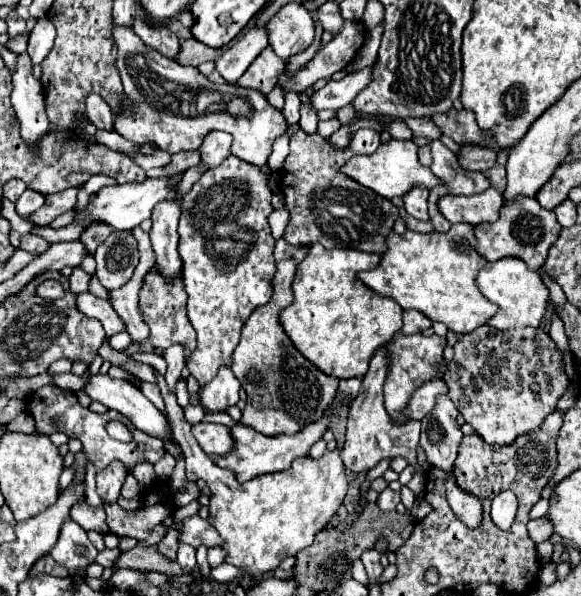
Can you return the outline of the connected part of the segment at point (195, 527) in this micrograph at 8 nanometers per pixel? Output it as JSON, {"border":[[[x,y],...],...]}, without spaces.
{"border":[[[194,515],[184,519],[182,523],[182,533],[178,537],[180,541],[198,547],[198,545],[206,545],[206,547],[216,547],[220,545],[220,535],[216,533],[216,529],[199,515]]]}

